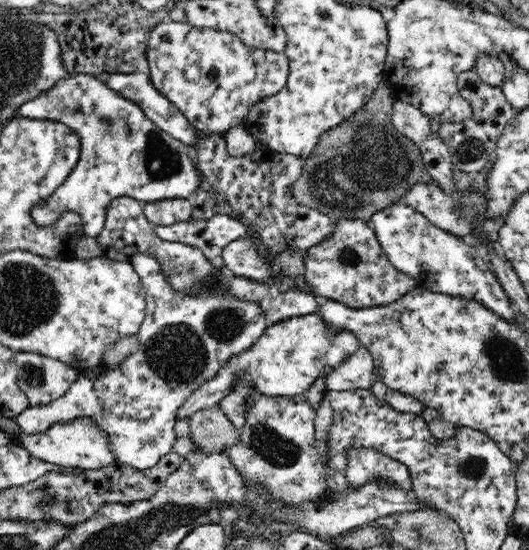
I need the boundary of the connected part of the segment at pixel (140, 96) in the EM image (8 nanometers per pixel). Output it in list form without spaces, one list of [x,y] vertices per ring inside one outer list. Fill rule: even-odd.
[[[101,73],[98,74],[98,79],[111,87],[115,92],[122,95],[123,98],[132,100],[137,106],[143,109],[143,112],[161,129],[167,134],[175,137],[177,140],[185,143],[186,145],[193,146],[198,141],[197,129],[191,126],[188,118],[175,106],[171,101],[167,100],[163,94],[159,93],[159,90],[155,89],[155,86],[151,84],[148,74],[143,73],[131,73],[131,74],[119,74],[119,73]]]

